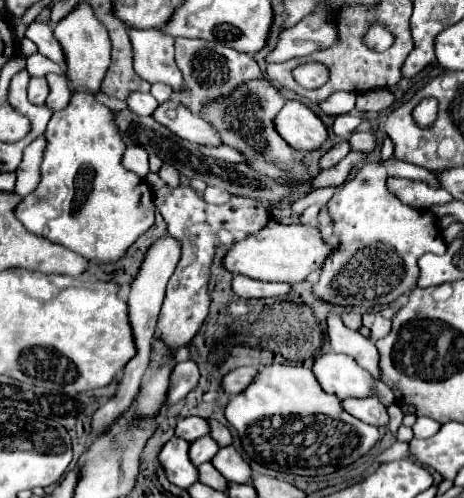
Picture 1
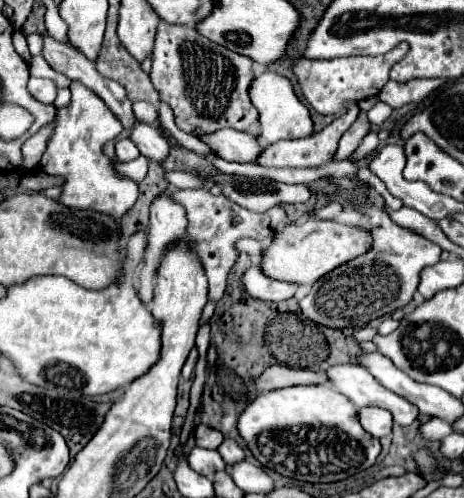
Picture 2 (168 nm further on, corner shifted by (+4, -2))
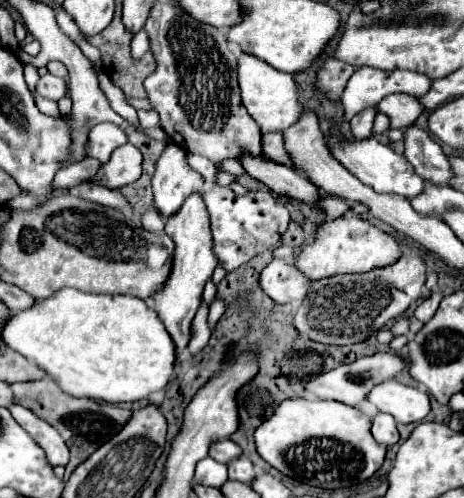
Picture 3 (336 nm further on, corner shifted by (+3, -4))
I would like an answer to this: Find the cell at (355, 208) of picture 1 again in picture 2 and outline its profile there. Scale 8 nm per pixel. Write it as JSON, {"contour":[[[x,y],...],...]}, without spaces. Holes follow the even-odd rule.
{"contour":[[[371,189],[367,193],[367,199],[355,205],[371,219],[369,231],[375,241],[373,249],[323,275],[317,283],[313,283],[305,299],[299,301],[305,319],[331,329],[345,329],[345,327],[359,329],[373,319],[389,317],[393,311],[405,307],[413,299],[413,293],[417,291],[419,273],[425,267],[435,265],[441,255],[439,245],[393,223],[389,215],[383,211],[385,201],[377,191]]]}

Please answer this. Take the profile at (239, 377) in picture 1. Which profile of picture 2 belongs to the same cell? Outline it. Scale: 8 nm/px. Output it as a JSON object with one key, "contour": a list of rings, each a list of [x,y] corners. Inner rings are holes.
{"contour":[[[273,365],[265,369],[265,373],[257,379],[257,387],[265,393],[291,385],[325,385],[325,383],[329,383],[325,371],[315,373],[309,369],[291,369],[285,365]]]}

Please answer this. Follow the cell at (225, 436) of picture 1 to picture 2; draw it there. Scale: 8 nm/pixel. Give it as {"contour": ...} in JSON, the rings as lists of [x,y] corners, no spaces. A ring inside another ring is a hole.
{"contour":[[[225,439],[217,451],[221,453],[223,461],[225,461],[229,467],[233,467],[235,463],[239,463],[239,461],[243,461],[243,459],[245,459],[243,449],[241,449],[233,439]]]}

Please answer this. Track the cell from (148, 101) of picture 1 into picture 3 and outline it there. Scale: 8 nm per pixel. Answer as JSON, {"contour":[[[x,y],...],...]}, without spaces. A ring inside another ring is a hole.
{"contour":[[[138,111],[138,119],[142,127],[156,127],[158,125],[158,111]]]}

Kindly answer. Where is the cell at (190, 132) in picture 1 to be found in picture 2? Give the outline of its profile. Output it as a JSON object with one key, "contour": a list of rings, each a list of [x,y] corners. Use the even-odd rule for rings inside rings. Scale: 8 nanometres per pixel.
{"contour":[[[221,129],[213,137],[201,137],[201,141],[213,147],[219,157],[235,163],[257,163],[263,153],[263,145],[255,135],[235,129]]]}

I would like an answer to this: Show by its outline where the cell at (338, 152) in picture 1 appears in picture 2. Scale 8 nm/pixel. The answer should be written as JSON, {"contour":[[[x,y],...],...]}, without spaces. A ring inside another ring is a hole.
{"contour":[[[361,111],[359,117],[355,119],[355,123],[343,133],[343,137],[341,137],[341,141],[339,141],[339,149],[337,149],[337,153],[335,153],[335,161],[343,161],[343,159],[347,159],[351,153],[355,153],[355,149],[357,149],[359,143],[361,143],[361,139],[369,133],[369,127],[371,127],[371,123],[369,123],[369,119],[367,119],[367,113]]]}

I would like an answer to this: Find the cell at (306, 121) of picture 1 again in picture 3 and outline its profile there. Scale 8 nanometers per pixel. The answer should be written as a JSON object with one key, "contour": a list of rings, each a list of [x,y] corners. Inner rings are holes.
{"contour":[[[240,55],[238,59],[238,81],[242,91],[242,103],[248,109],[248,113],[258,121],[262,133],[272,131],[286,131],[294,123],[298,123],[302,105],[298,103],[298,89],[290,73],[282,73],[268,63],[256,59],[254,55]]]}

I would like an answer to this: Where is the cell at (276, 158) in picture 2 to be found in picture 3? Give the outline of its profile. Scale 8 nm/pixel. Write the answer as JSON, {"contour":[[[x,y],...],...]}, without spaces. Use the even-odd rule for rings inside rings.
{"contour":[[[358,67],[342,95],[344,119],[350,121],[362,107],[372,107],[390,93],[408,93],[418,97],[426,93],[430,85],[431,80],[426,75],[414,71],[382,71],[374,67]]]}

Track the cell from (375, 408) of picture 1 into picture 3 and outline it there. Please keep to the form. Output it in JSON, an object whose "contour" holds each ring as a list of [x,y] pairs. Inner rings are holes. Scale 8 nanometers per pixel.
{"contour":[[[378,413],[372,419],[372,435],[380,445],[396,445],[398,443],[398,429],[396,429],[396,421],[392,415],[386,413]]]}

